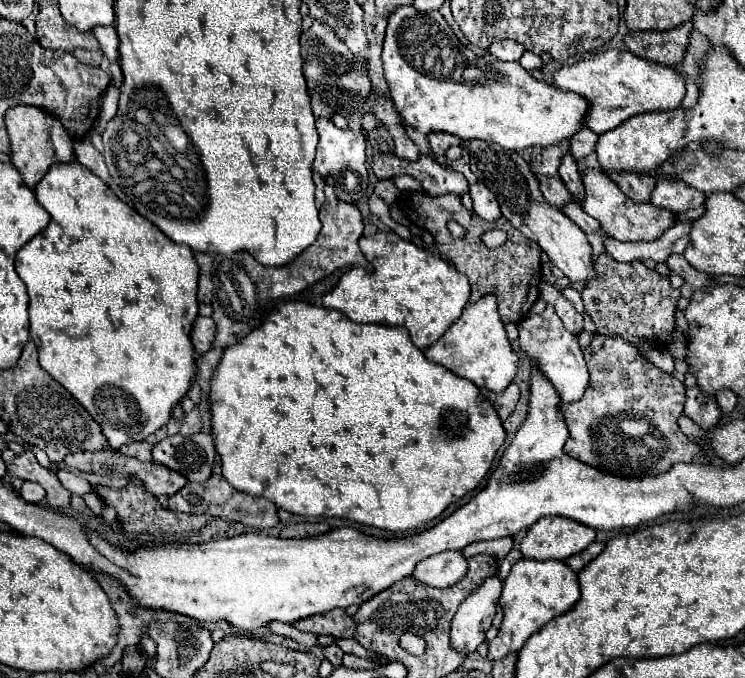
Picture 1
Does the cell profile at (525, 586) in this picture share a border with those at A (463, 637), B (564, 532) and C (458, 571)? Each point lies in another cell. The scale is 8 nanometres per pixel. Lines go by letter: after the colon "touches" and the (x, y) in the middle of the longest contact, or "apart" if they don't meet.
A: touches (500, 594)
B: touches (544, 560)
C: apart

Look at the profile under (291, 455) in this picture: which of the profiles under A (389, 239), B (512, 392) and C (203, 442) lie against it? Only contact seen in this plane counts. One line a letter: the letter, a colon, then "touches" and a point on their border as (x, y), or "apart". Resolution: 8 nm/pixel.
A: touches (374, 323)
B: touches (491, 404)
C: touches (214, 443)

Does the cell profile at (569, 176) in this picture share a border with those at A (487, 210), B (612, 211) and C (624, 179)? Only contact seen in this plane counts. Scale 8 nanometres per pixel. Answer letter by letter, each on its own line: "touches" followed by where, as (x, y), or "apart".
A: apart
B: touches (584, 188)
C: apart

